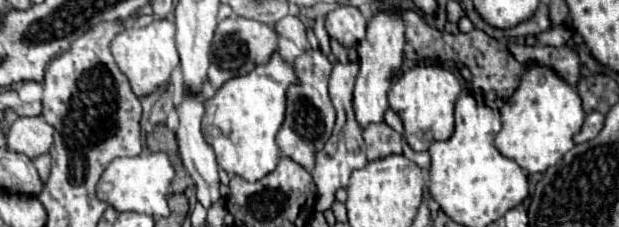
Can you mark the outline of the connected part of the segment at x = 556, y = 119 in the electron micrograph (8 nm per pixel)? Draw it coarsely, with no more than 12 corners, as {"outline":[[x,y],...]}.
{"outline":[[528,63],[500,109],[496,149],[526,173],[556,165],[584,123],[582,99]]}

